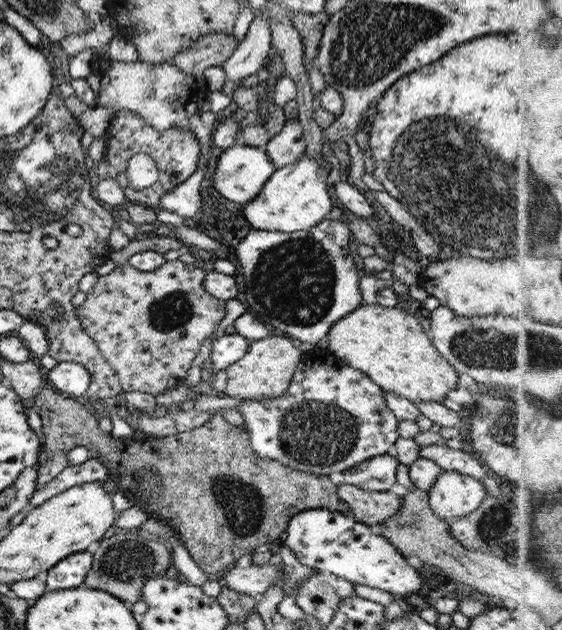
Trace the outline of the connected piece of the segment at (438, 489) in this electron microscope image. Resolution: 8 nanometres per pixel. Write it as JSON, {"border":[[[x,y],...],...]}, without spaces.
{"border":[[[442,471],[426,493],[428,507],[443,520],[455,522],[456,518],[474,511],[487,492],[480,480]]]}

